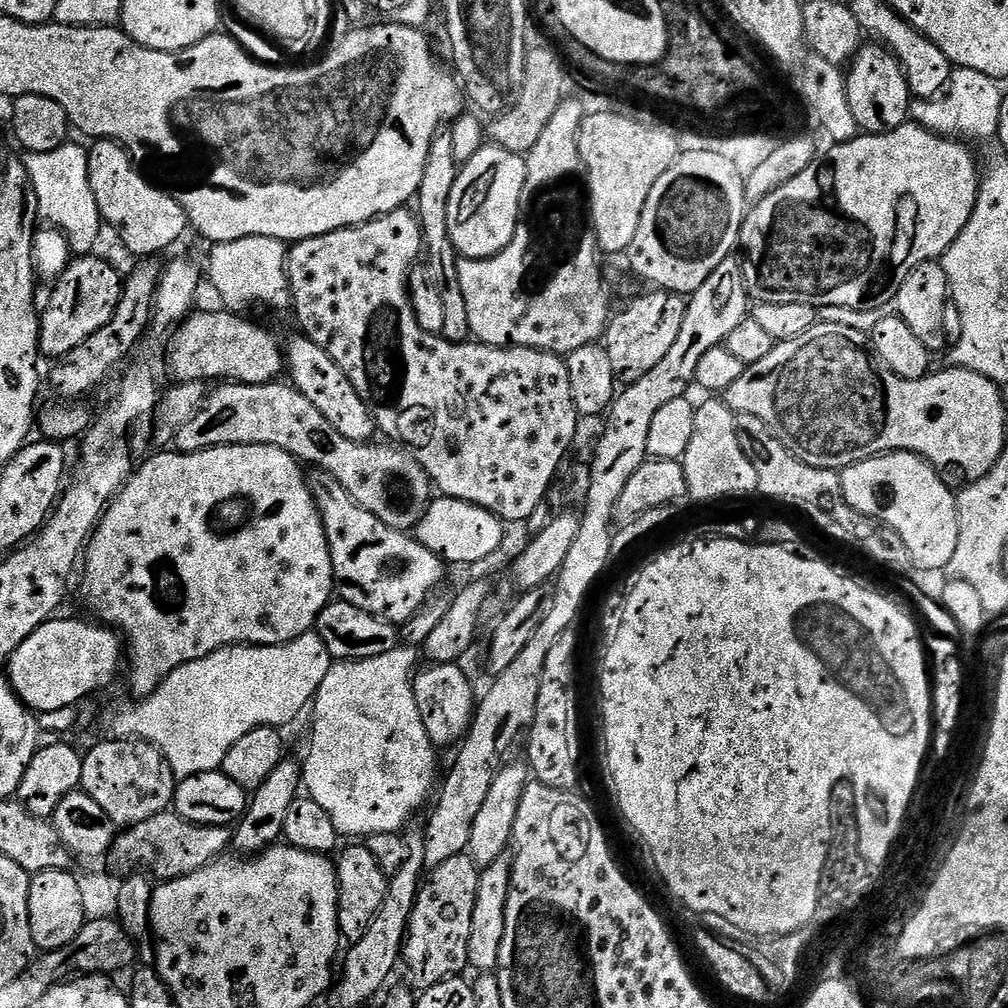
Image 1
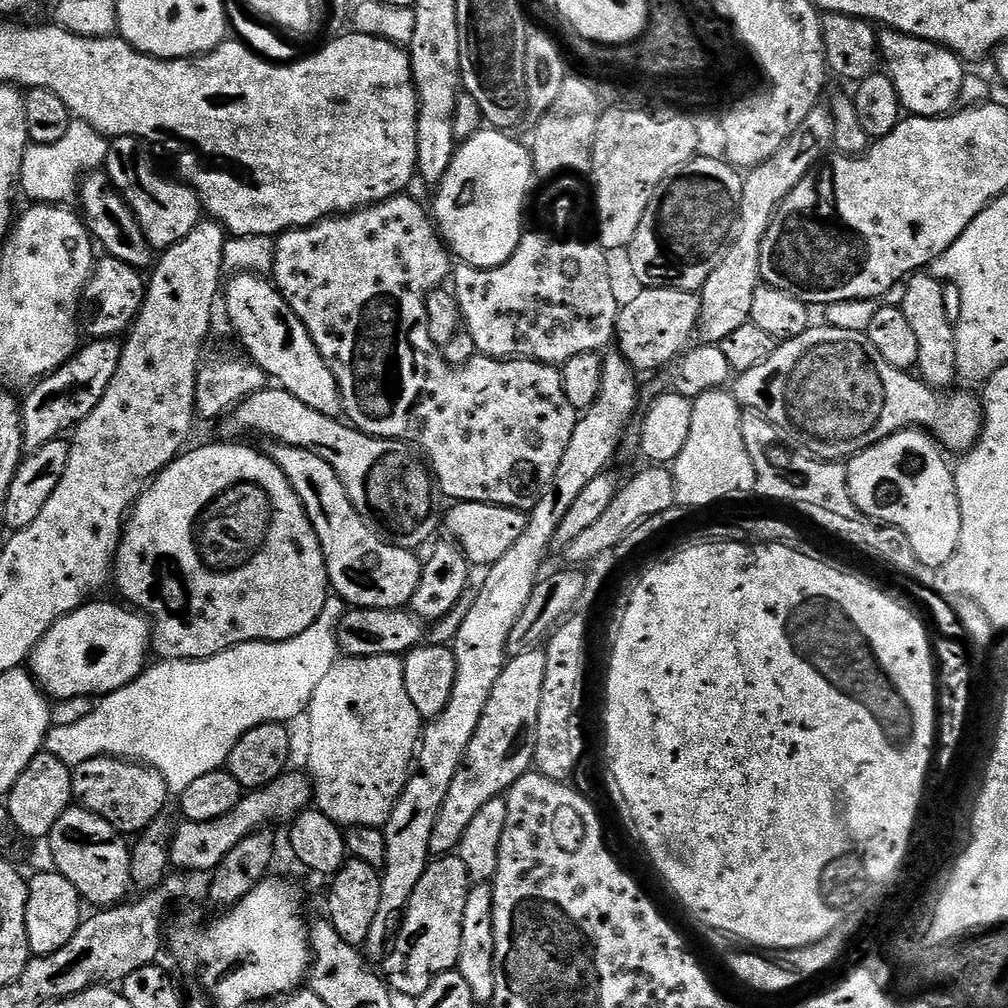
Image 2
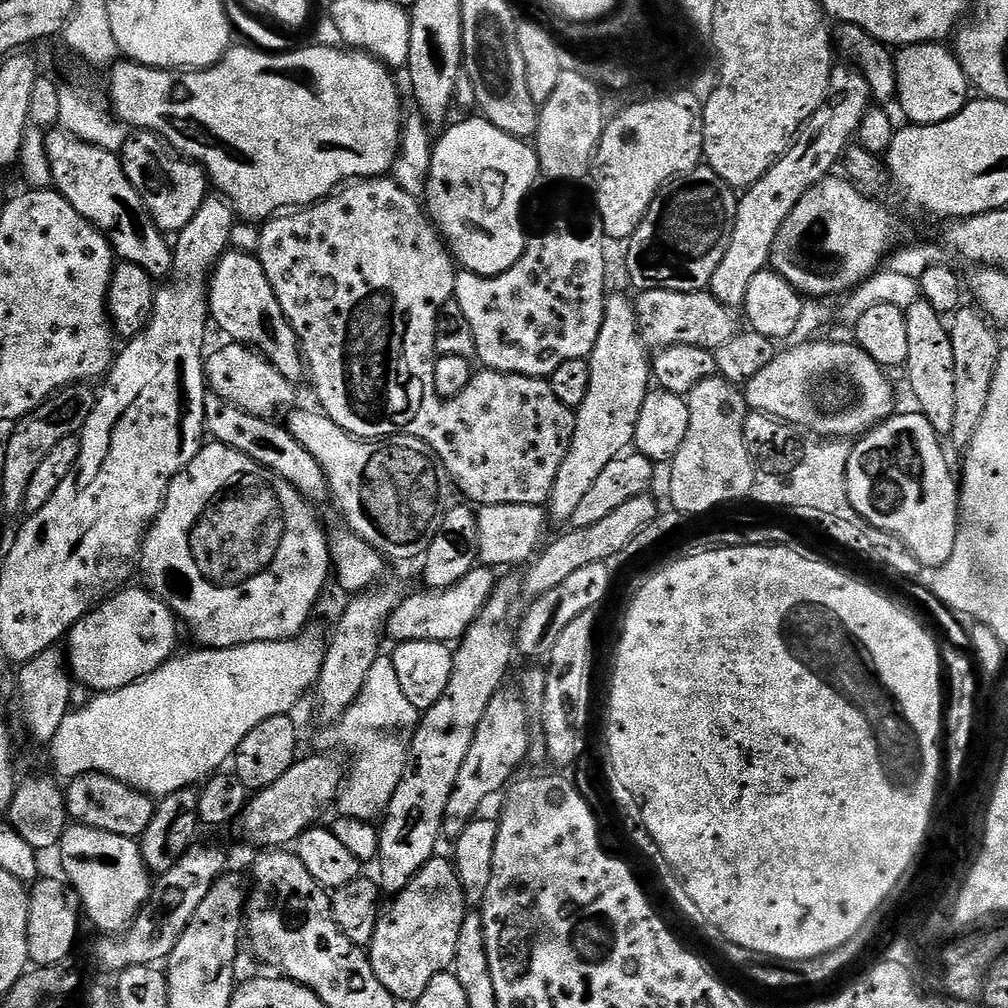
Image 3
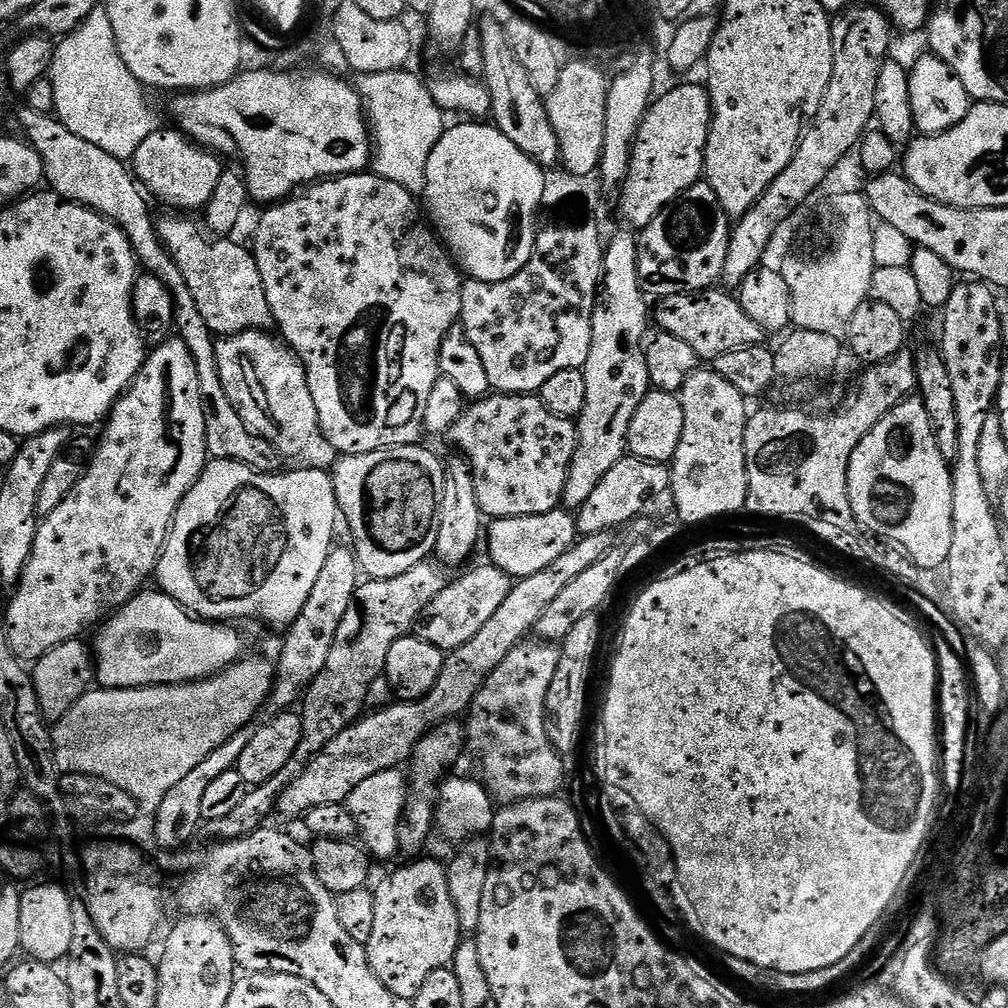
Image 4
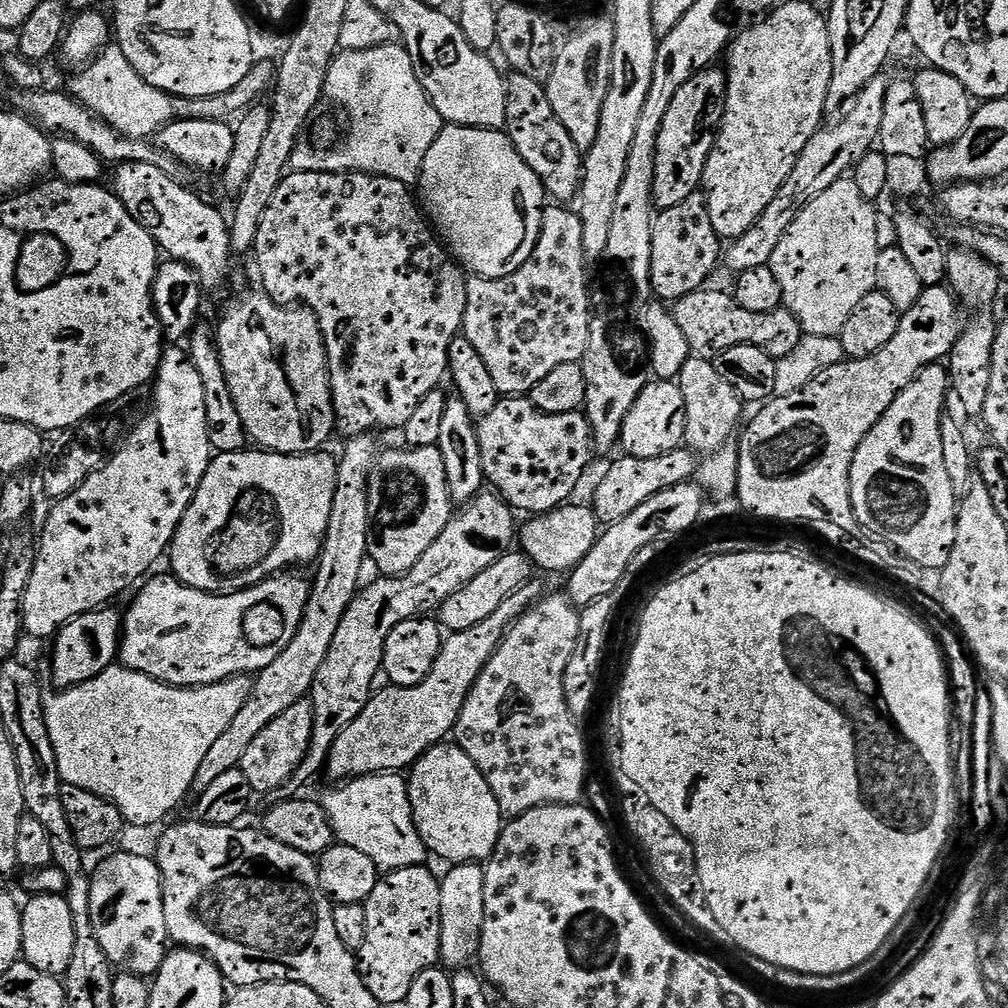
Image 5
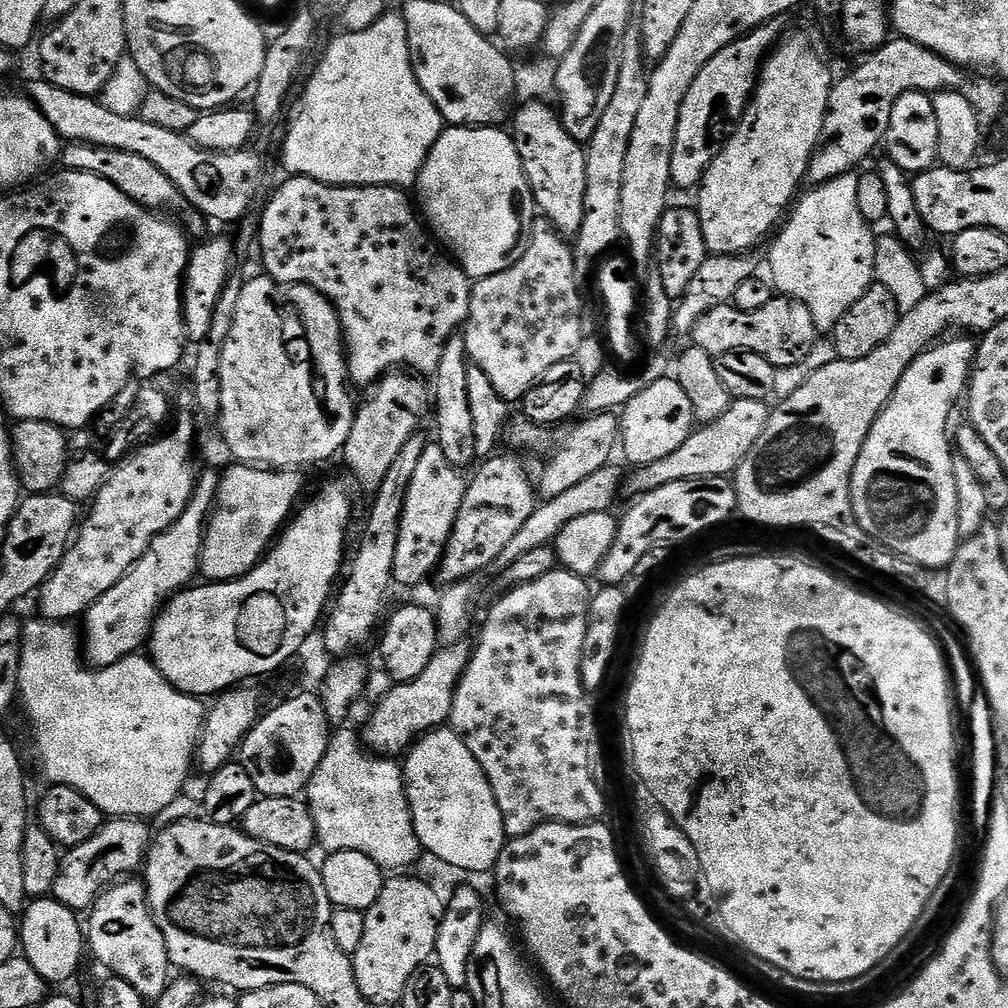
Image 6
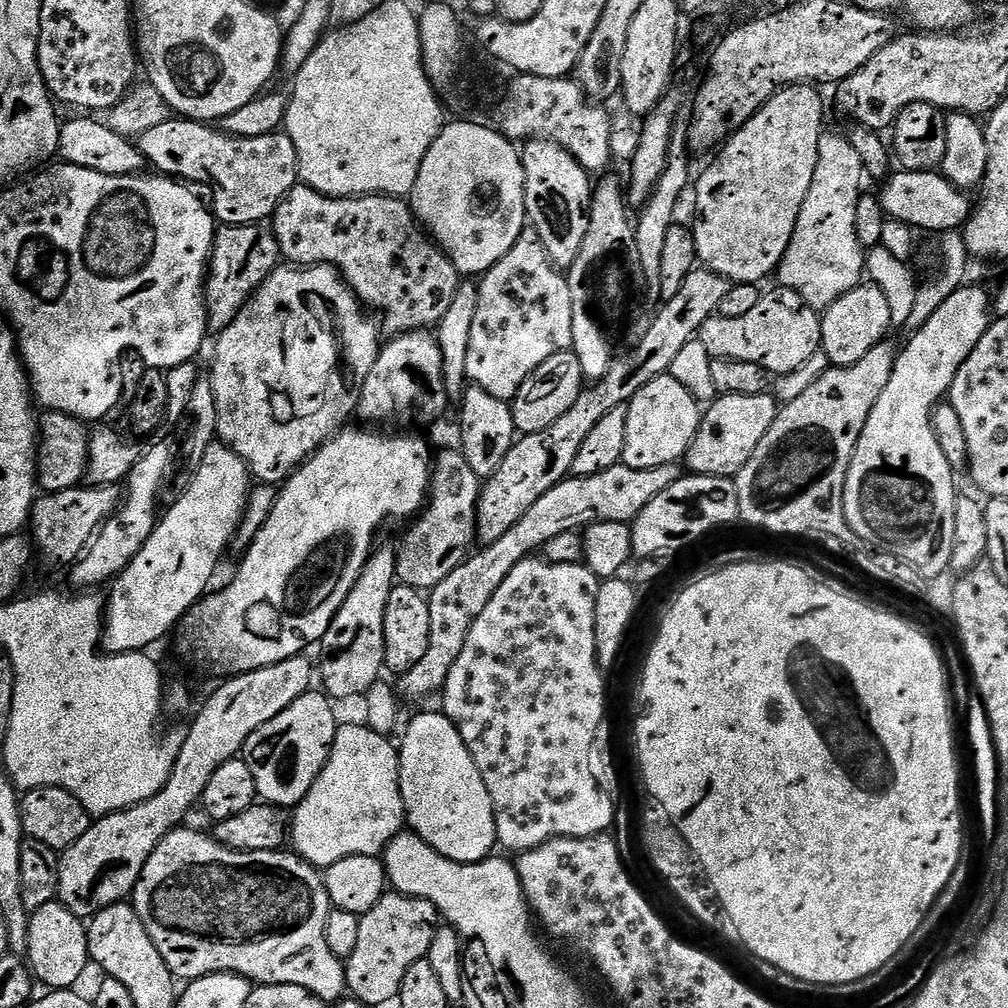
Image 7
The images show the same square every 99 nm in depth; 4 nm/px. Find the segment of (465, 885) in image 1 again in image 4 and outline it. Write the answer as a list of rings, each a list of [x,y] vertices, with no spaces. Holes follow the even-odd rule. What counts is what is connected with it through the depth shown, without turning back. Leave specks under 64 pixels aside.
[[[416,858],[374,888],[374,931],[366,945],[370,970],[397,1001],[415,1001],[434,970],[449,967],[462,939],[450,898],[448,870],[436,860]]]

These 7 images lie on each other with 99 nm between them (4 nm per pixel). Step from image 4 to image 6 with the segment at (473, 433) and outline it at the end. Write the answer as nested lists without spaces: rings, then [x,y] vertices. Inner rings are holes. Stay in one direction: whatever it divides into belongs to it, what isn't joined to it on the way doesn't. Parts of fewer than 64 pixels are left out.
[[[597,412],[577,419],[575,422],[565,422],[553,427],[551,431],[547,427],[535,424],[527,418],[513,419],[506,429],[507,443],[512,443],[516,448],[540,448],[548,444],[548,461],[538,476],[538,496],[540,500],[558,498],[558,494],[578,486],[590,474],[609,467],[612,451],[617,451],[620,438],[619,419],[611,412]]]

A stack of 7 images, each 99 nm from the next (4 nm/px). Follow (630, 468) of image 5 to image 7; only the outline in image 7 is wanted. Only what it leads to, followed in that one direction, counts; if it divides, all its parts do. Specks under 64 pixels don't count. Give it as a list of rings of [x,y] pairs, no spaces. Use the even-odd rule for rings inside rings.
[[[763,392],[755,396],[754,394],[723,394],[717,395],[716,399],[711,401],[712,408],[703,413],[700,417],[700,429],[694,438],[694,442],[690,442],[688,447],[688,455],[686,457],[686,468],[689,473],[698,476],[727,476],[735,478],[742,470],[742,466],[746,466],[746,462],[750,462],[750,458],[754,458],[754,450],[758,450],[758,442],[762,442],[762,438],[766,438],[766,430],[770,430],[770,426],[774,426],[774,418],[778,411],[778,400],[775,395]]]

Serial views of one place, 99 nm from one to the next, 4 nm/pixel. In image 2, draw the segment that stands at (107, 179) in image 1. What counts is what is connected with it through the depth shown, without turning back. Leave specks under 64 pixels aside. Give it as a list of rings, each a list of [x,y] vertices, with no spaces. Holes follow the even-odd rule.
[[[118,136],[109,143],[108,153],[102,165],[112,187],[128,203],[142,234],[153,249],[163,250],[182,242],[202,219],[200,199],[196,192],[183,182],[167,180],[164,176],[152,176],[152,168],[140,157],[141,145],[134,136]]]

